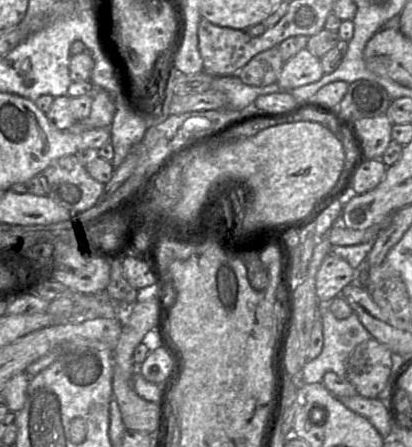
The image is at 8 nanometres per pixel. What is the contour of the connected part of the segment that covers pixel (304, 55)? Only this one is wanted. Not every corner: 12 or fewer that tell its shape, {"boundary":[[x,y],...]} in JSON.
{"boundary":[[304,48],[284,62],[277,84],[291,91],[323,75]]}

